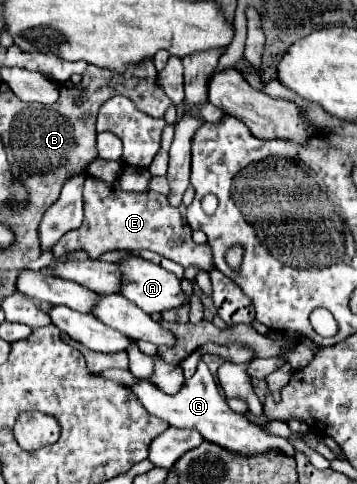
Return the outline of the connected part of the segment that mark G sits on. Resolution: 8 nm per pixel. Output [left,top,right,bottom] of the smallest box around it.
[131,361,297,457]

